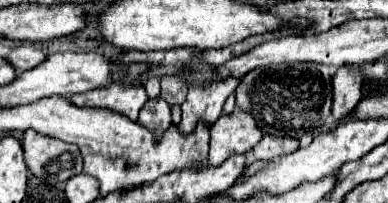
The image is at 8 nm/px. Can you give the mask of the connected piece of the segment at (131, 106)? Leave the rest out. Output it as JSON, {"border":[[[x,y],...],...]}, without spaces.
{"border":[[[107,86],[101,90],[91,90],[85,94],[75,94],[69,98],[75,106],[81,108],[105,108],[117,114],[123,114],[131,120],[137,120],[141,106],[147,102],[143,86]]]}

